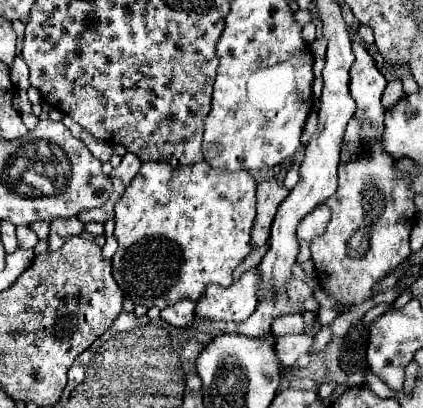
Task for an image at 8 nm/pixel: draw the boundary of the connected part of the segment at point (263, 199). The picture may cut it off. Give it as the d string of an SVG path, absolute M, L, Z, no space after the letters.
M265 180L257 186L257 218L255 218L255 226L251 230L253 248L259 248L269 240L275 212L279 208L279 204L287 198L287 194L289 194L289 190L281 184L277 184L277 180Z

